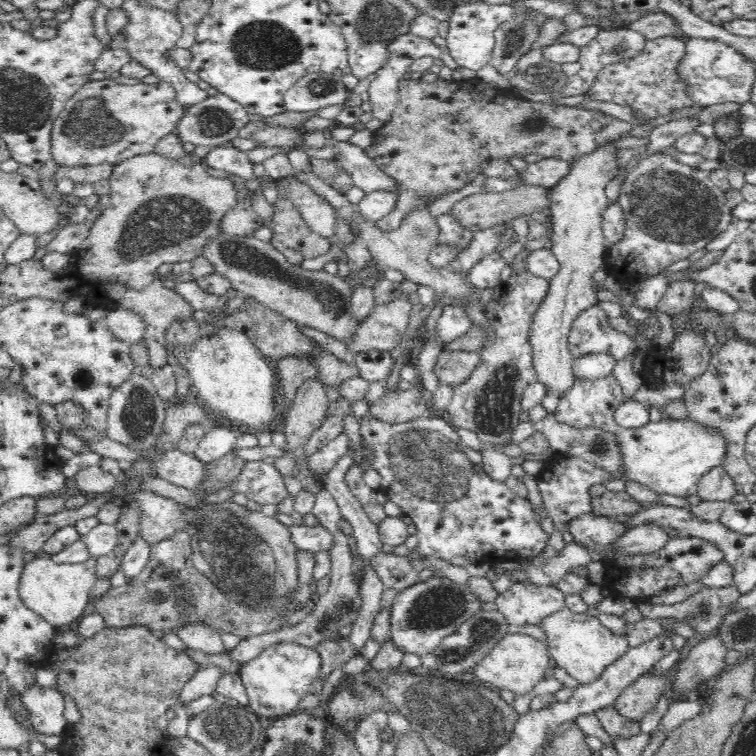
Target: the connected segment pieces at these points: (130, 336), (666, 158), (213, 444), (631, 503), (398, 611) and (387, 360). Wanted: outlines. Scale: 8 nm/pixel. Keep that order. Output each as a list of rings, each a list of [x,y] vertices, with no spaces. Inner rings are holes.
[[[118,308],[110,311],[102,321],[106,325],[106,330],[124,344],[139,343],[143,337],[143,322],[131,310]]]
[[[660,151],[652,155],[645,155],[645,161],[640,163],[636,168],[633,168],[623,180],[621,184],[621,189],[619,191],[619,197],[617,198],[617,204],[620,205],[622,213],[624,213],[624,219],[626,219],[624,238],[618,244],[612,244],[606,247],[606,257],[605,257],[605,268],[609,271],[609,274],[618,277],[618,280],[623,282],[632,282],[638,278],[650,278],[660,274],[662,271],[666,270],[671,264],[678,260],[684,260],[694,254],[694,252],[705,247],[707,242],[710,242],[716,235],[720,232],[724,232],[726,228],[734,221],[733,210],[727,206],[726,193],[718,188],[711,179],[710,171],[700,170],[700,168],[694,168],[688,164],[683,164],[678,161],[676,156],[669,154],[668,152]]]
[[[216,426],[200,439],[200,444],[195,450],[198,460],[208,464],[222,458],[236,444],[237,437],[231,429]]]
[[[606,491],[600,496],[591,498],[591,513],[596,516],[615,517],[621,514],[636,514],[643,506],[636,502],[628,491]]]
[[[443,576],[422,580],[398,592],[390,608],[390,641],[405,654],[424,656],[438,648],[446,636],[458,633],[460,626],[481,610],[481,603],[466,584]]]
[[[370,349],[367,351],[358,351],[354,354],[353,363],[359,372],[359,377],[374,382],[388,378],[388,375],[394,368],[394,359],[390,351]]]

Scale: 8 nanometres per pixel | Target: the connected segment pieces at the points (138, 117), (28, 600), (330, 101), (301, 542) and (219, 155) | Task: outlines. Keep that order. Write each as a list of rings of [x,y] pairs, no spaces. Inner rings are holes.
[[[108,78],[86,82],[66,102],[64,110],[54,120],[51,131],[51,156],[60,166],[92,166],[102,162],[110,162],[114,166],[138,154],[154,153],[156,142],[176,131],[184,114],[184,107],[176,101],[174,88],[163,81],[158,84],[138,82],[130,86]]]
[[[30,556],[22,573],[19,586],[21,600],[29,610],[42,616],[55,628],[71,625],[88,611],[88,595],[98,580],[93,557],[76,564],[54,563],[48,556]]]
[[[308,72],[285,93],[286,111],[312,112],[326,107],[347,105],[348,95],[342,78],[326,72]]]
[[[295,521],[292,526],[288,526],[288,531],[290,532],[290,539],[298,549],[298,552],[310,550],[314,553],[320,551],[331,553],[334,547],[334,535],[324,525],[298,526]]]
[[[227,145],[211,148],[206,156],[206,165],[230,172],[231,175],[242,177],[244,180],[255,181],[259,178],[252,172],[253,164],[250,163],[247,152]]]

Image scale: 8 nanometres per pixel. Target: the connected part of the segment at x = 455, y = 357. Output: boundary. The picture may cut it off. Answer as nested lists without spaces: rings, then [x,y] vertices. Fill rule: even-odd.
[[[442,350],[435,373],[441,385],[458,386],[480,362],[479,352]]]

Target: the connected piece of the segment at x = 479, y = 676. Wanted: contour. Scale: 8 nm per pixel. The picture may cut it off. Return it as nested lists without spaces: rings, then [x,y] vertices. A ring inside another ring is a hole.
[[[513,629],[505,638],[502,638],[501,642],[498,642],[490,654],[482,658],[482,662],[474,667],[467,677],[491,686],[498,692],[507,690],[515,697],[523,696],[532,691],[544,678],[550,659],[548,646],[542,640],[528,634],[520,634]]]

